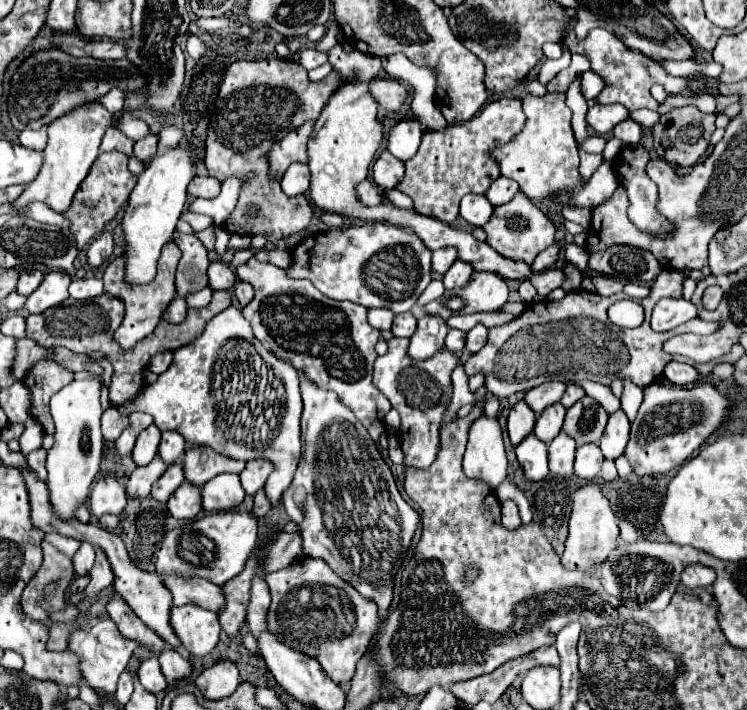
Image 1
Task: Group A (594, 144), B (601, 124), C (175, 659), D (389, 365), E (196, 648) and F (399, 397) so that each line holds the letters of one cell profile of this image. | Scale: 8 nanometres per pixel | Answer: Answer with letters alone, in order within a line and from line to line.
A
B
C
D F
E

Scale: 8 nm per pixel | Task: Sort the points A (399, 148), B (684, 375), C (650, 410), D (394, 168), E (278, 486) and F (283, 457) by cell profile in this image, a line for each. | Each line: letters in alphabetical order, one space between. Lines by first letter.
A
B
C
D
E F

